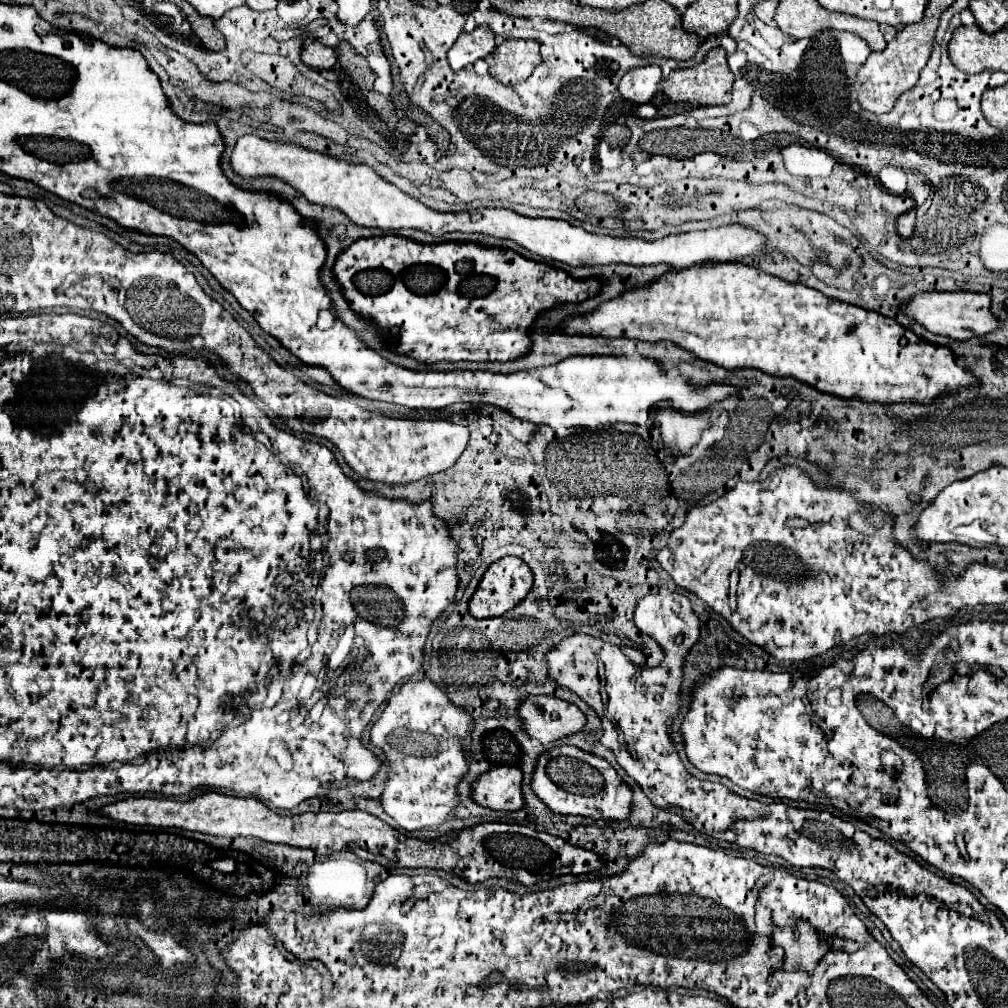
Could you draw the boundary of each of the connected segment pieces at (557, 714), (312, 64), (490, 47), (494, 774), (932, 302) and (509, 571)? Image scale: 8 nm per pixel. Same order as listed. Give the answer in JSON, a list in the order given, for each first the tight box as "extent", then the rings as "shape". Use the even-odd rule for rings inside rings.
[{"extent":[519,696,585,744],"shape":[[[525,696],[519,708],[521,728],[541,744],[561,740],[585,726],[583,712],[553,696]]]},{"extent":[301,40,337,70],"shape":[[[313,40],[305,46],[301,60],[305,66],[309,66],[313,70],[331,70],[337,62],[337,54],[333,48],[327,48],[319,40]]]},{"extent":[447,26,495,70],"shape":[[[477,26],[471,34],[459,34],[457,42],[447,52],[447,62],[453,70],[461,70],[481,58],[487,58],[495,50],[493,32],[489,26]]]},{"extent":[471,766,523,812],"shape":[[[497,766],[483,772],[471,788],[473,802],[479,806],[511,812],[523,808],[521,794],[521,770],[515,766]]]},{"extent":[901,292,999,340],"shape":[[[929,292],[929,294],[917,294],[911,296],[909,304],[901,306],[901,312],[905,312],[909,318],[919,322],[923,328],[927,328],[933,334],[947,336],[951,340],[969,340],[973,336],[985,336],[999,324],[991,310],[991,298],[987,294],[973,294],[973,292]]]},{"extent":[469,556,533,618],"shape":[[[513,556],[501,558],[497,562],[493,562],[485,570],[485,574],[483,574],[477,590],[473,592],[473,596],[469,600],[469,612],[475,618],[503,616],[507,610],[511,610],[515,604],[519,604],[527,596],[527,592],[531,590],[531,586],[533,586],[533,574],[531,574],[529,566],[521,558],[513,558]]]}]

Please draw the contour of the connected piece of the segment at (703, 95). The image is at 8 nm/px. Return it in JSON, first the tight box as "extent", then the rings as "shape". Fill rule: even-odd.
{"extent":[661,46,733,106],"shape":[[[719,46],[707,52],[705,60],[695,66],[695,68],[685,68],[685,70],[675,70],[667,80],[661,82],[663,92],[669,96],[673,102],[691,102],[699,106],[719,106],[731,102],[731,86],[733,86],[733,72],[727,66],[727,52]]]}

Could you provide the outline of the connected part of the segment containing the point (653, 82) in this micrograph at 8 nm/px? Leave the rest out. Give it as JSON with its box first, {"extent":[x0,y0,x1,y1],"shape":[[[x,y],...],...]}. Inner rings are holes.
{"extent":[619,64,663,104],"shape":[[[655,64],[633,68],[621,78],[619,92],[625,100],[631,100],[635,104],[647,104],[653,98],[653,94],[657,92],[657,86],[661,80],[663,80],[661,68]]]}

